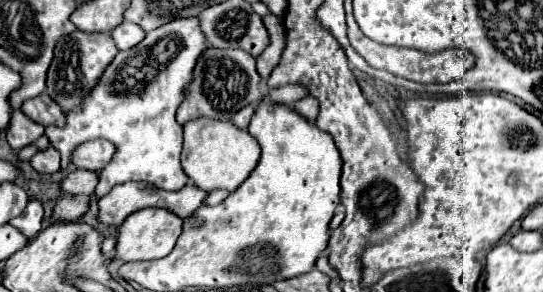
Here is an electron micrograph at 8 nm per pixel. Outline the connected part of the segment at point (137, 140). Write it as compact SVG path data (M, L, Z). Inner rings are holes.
M186 17L186 19L174 19L154 31L150 31L142 43L128 51L120 51L118 57L108 65L104 71L100 83L92 89L92 93L86 97L86 101L76 107L74 111L66 113L66 127L46 127L46 137L50 139L52 147L56 147L61 155L61 170L65 169L71 161L72 152L78 147L78 143L92 141L92 139L108 139L116 145L116 155L110 163L104 167L99 175L99 182L95 188L97 197L104 197L114 185L124 181L142 181L160 189L178 191L188 183L186 173L180 165L180 151L182 151L182 125L176 121L176 109L184 101L186 89L190 81L194 79L194 65L198 57L206 51L206 37L200 29L198 17ZM138 81L142 85L142 91L130 91L140 89L134 85Z

